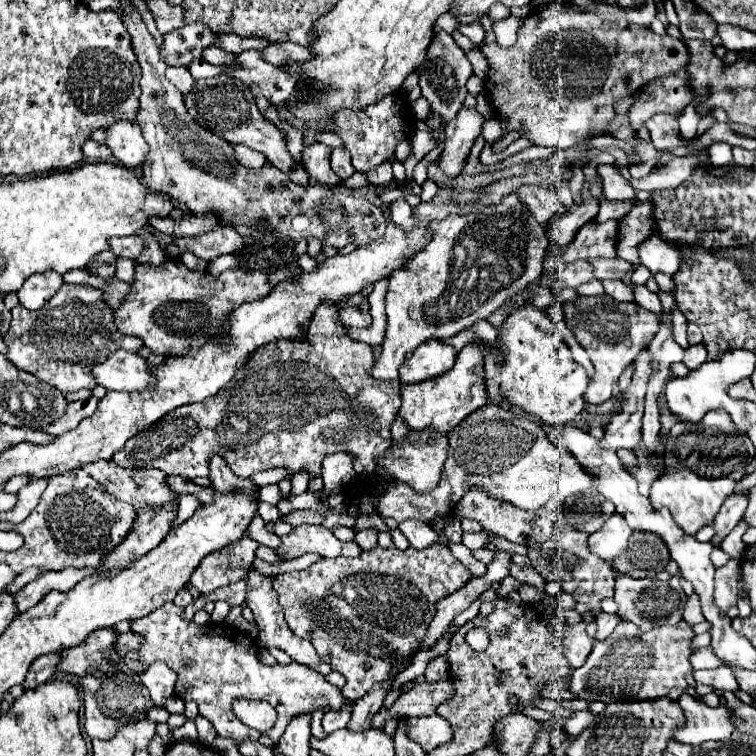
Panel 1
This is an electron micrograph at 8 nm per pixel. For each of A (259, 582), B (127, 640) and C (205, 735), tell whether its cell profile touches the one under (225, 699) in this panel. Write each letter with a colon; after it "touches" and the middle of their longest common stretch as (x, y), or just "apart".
A: touches (308, 667)
B: touches (142, 636)
C: touches (210, 722)

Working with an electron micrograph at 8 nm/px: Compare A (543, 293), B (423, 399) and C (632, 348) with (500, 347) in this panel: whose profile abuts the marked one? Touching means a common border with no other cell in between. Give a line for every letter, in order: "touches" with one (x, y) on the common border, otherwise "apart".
A: touches (535, 304)
B: touches (484, 375)
C: touches (584, 391)

